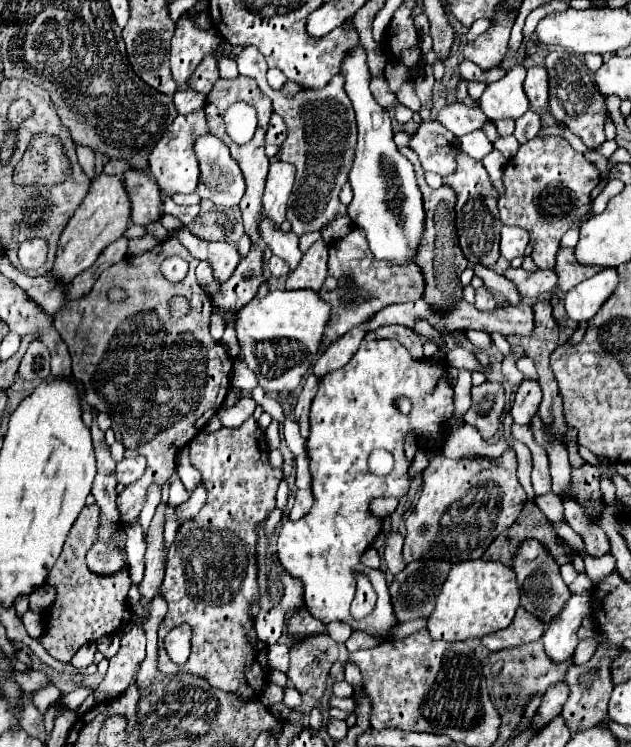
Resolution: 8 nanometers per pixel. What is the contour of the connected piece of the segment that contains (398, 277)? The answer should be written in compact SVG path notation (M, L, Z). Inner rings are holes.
M354 227L350 235L330 245L328 277L318 291L320 297L332 305L332 315L328 329L324 331L322 345L330 345L334 337L348 333L352 325L358 325L360 321L364 321L364 317L378 313L386 305L418 301L422 297L422 291L424 277L420 277L416 261L412 261L412 265L404 265L404 269L400 269L398 265L388 265L388 261L376 261L376 257L372 257L372 251L368 249L364 231Z

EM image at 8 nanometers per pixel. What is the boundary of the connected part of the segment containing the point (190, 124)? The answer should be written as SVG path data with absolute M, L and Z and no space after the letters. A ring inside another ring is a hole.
M200 107L198 111L192 111L188 115L178 115L172 121L172 125L166 129L164 137L160 137L160 141L152 149L152 155L148 159L150 161L150 173L156 177L164 195L196 193L198 183L200 183L200 163L196 159L194 143L204 133L210 133L210 131L208 131L208 125L206 125L204 107Z

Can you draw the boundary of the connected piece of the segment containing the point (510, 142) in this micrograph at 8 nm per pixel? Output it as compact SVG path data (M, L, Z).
M513 135L499 138L492 143L494 148L499 150L507 160L512 159L516 155L520 146Z

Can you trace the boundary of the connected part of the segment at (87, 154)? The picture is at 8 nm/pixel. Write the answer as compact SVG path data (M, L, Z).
M78 145L76 149L78 149L78 151L76 151L76 153L78 153L78 161L80 161L84 173L86 173L90 179L94 179L94 177L96 177L96 169L94 169L94 151L88 149L88 147L82 147L82 145Z

